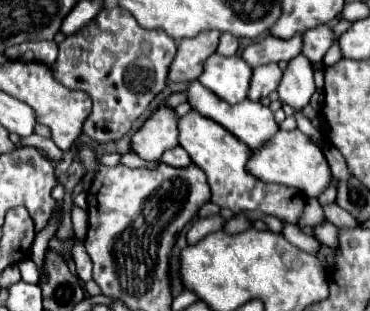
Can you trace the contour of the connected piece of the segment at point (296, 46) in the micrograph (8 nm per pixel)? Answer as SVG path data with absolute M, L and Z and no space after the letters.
M295 34L289 40L283 38L275 38L275 36L265 36L263 40L247 46L243 50L243 60L255 68L261 64L269 64L269 62L289 62L291 58L295 58L303 48L303 34Z

